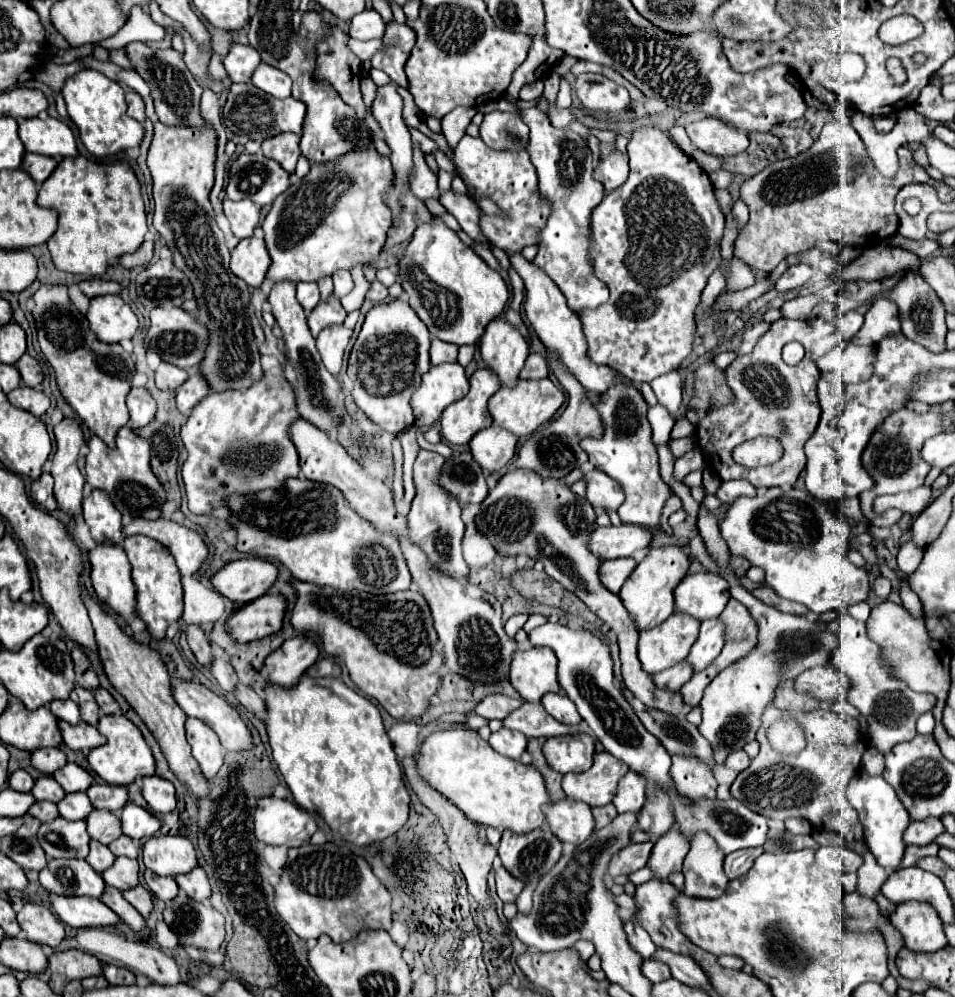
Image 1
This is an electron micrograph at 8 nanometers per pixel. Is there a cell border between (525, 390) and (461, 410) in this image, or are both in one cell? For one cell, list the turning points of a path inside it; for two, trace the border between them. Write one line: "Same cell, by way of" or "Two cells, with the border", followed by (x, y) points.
Two cells, with the border (493, 424), (492, 414), (489, 414), (488, 411), (488, 403), (490, 397), (500, 389), (501, 384)

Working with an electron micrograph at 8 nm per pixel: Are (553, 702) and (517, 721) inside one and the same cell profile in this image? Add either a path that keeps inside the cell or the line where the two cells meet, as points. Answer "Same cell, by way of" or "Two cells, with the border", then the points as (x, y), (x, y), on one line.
Two cells, with the border (541, 702), (541, 704), (544, 706), (544, 709), (552, 717), (554, 717), (556, 721), (559, 721), (560, 723), (569, 726), (579, 725)

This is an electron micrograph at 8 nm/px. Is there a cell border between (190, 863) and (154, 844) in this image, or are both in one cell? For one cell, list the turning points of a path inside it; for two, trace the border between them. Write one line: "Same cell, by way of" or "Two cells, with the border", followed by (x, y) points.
Same cell, by way of (170, 862)

